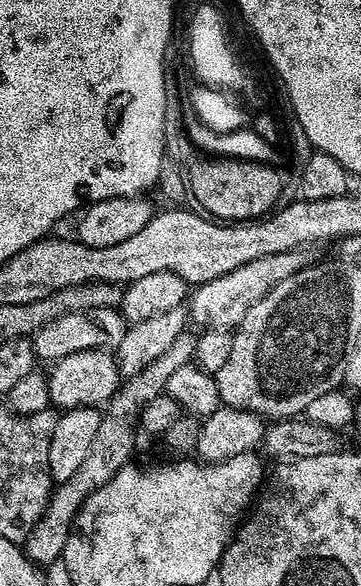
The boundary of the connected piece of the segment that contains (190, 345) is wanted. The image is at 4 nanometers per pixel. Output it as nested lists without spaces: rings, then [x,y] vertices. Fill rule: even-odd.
[[[184,331],[174,339],[161,357],[157,357],[157,360],[143,367],[137,374],[128,376],[120,384],[114,397],[106,404],[103,420],[101,425],[97,425],[97,433],[93,436],[93,442],[84,463],[79,466],[77,473],[73,473],[73,477],[69,477],[52,490],[46,513],[25,540],[25,552],[32,563],[50,565],[62,560],[63,550],[71,536],[71,525],[81,505],[98,487],[105,485],[120,469],[132,462],[131,454],[135,451],[139,415],[151,399],[155,399],[164,392],[171,374],[194,358],[195,345],[196,338],[193,335],[190,336],[190,332]]]

